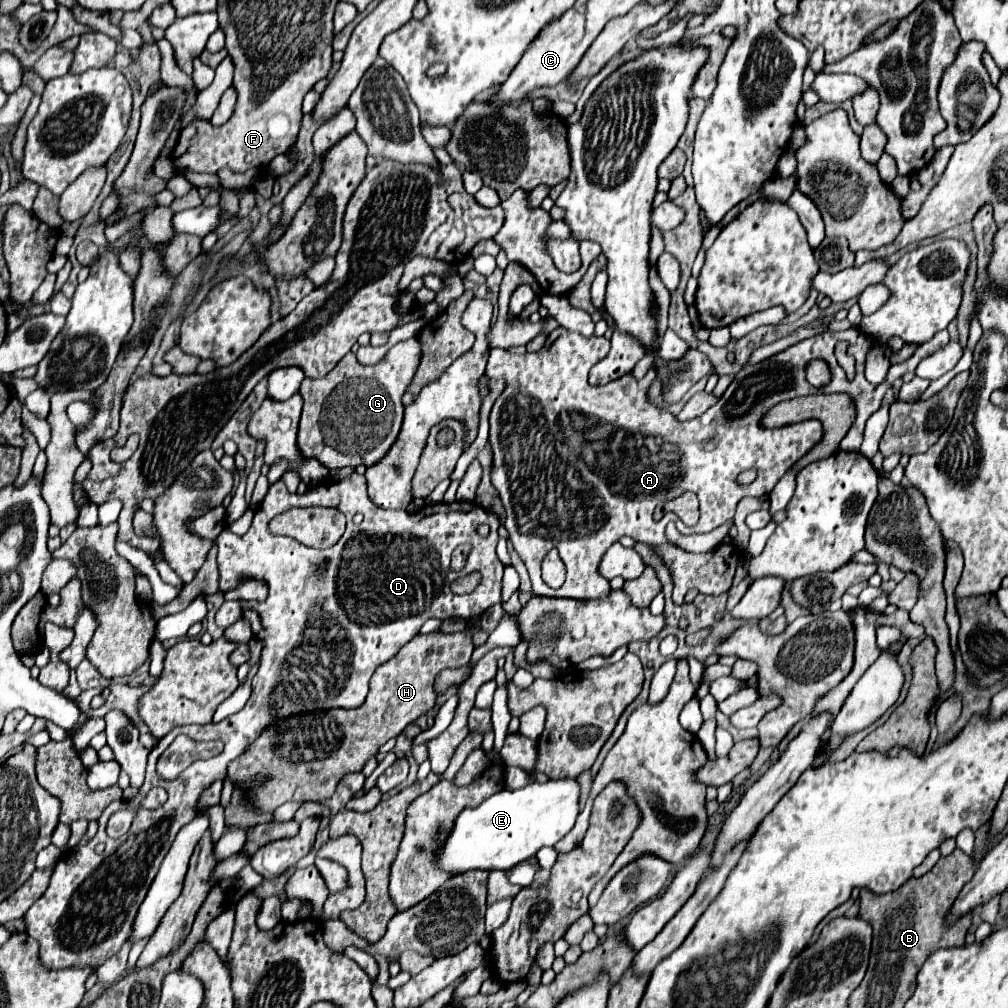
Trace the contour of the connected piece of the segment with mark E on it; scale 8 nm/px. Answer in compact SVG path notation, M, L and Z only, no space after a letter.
M548 779L546 783L532 781L520 789L504 789L492 797L488 797L476 809L464 809L456 819L456 825L444 845L444 849L436 857L436 865L440 869L448 869L452 873L464 873L470 869L510 869L520 861L526 861L538 853L542 847L556 845L572 827L580 813L580 785L578 779Z

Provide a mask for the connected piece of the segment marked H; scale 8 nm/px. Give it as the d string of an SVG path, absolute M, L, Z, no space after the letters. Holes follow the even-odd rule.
M468 631L452 633L452 635L444 635L444 633L416 635L412 641L408 641L394 655L392 661L380 665L380 669L374 673L374 677L370 681L370 693L368 693L362 707L304 711L304 713L286 717L284 721L264 727L262 733L244 749L244 753L228 765L228 777L232 779L232 783L238 781L240 785L244 785L244 789L252 789L252 797L256 797L256 801L260 801L260 805L264 805L264 809L278 809L282 803L292 801L292 799L294 801L306 799L306 801L324 803L328 797L334 795L336 785L340 783L340 779L344 775L362 771L364 763L376 755L378 747L382 747L388 739L398 737L408 723L416 721L420 715L434 709L436 693L434 693L432 685L434 685L436 675L442 669L466 665L472 657L472 651L474 651L474 643L472 643L472 635ZM232 769L248 769L248 771L254 771L254 775L248 777L250 783L246 783L246 779L234 777Z

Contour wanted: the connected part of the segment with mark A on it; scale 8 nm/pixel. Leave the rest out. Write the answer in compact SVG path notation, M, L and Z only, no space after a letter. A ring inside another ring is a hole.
M562 327L556 329L556 339L550 343L550 347L538 351L538 353L524 353L516 355L508 349L492 349L486 377L492 379L506 379L504 393L496 399L492 411L490 411L490 445L494 451L492 459L492 473L490 481L496 487L504 509L506 509L506 529L510 533L510 539L514 543L516 553L526 563L530 581L532 581L532 595L538 597L568 597L568 599L592 599L592 597L606 597L610 593L610 583L596 573L596 565L600 563L600 557L606 553L606 549L616 543L620 537L628 535L636 543L642 543L650 547L670 569L674 591L672 601L674 605L684 603L684 595L690 589L696 589L704 595L720 595L726 593L732 585L740 551L718 551L720 547L706 551L704 555L694 555L678 547L674 541L670 541L664 533L668 519L662 519L656 523L652 519L654 509L658 503L668 499L680 497L684 491L692 491L700 499L700 515L702 519L694 527L680 525L682 535L694 535L694 533L710 533L712 529L720 527L728 519L734 517L736 505L744 497L764 497L768 495L774 485L780 481L780 477L800 459L804 457L820 439L822 439L822 425L816 419L778 427L778 429L764 429L760 425L760 417L770 407L778 405L780 401L794 399L800 395L816 395L816 393L850 393L858 407L858 419L854 421L848 435L842 439L840 449L844 451L860 451L862 433L868 417L880 409L880 401L884 393L890 389L892 381L902 377L908 371L914 371L916 365L932 355L936 349L944 347L948 343L948 331L936 333L932 341L926 341L918 345L914 355L898 365L892 365L888 371L888 381L882 385L870 385L864 377L864 361L866 353L872 347L872 339L864 337L864 333L858 331L858 327L852 327L848 331L828 331L810 339L804 339L786 351L756 363L748 365L748 369L738 371L730 387L724 391L720 401L710 407L704 417L696 417L690 421L680 423L672 413L658 409L648 399L648 389L656 379L656 365L648 369L644 379L636 380L632 374L626 374L604 386L588 385L588 371L592 365L596 365L606 353L610 351L610 341L606 337L584 337L574 331L566 331ZM838 341L848 343L848 351L856 357L856 379L850 383L844 375L844 369L836 363L834 357L834 345ZM822 359L830 365L830 383L824 387L812 387L806 381L804 369L808 361ZM746 469L758 469L758 479L752 485L736 485L736 475ZM558 547L560 559L566 567L566 583L560 589L552 589L542 579L542 561L550 549Z

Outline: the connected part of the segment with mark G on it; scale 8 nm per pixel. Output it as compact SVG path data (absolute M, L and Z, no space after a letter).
M416 337L396 343L378 363L362 365L350 351L342 361L322 379L304 379L300 395L304 399L298 451L302 457L314 457L326 469L356 467L360 463L372 465L396 441L402 425L402 395L410 385L416 365L420 363L420 345Z

